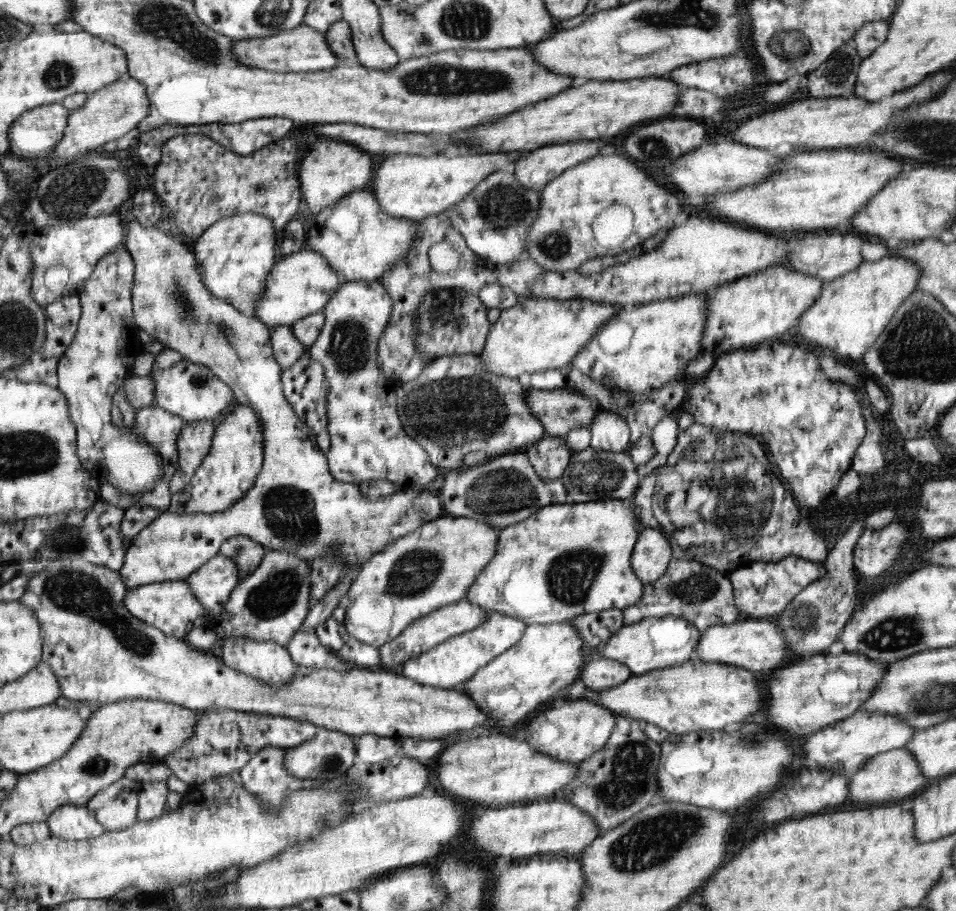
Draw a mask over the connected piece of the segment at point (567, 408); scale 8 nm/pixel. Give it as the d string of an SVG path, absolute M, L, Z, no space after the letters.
M570 387L554 390L526 388L531 412L541 420L549 437L566 439L570 430L590 427L595 414L603 410L596 399L589 399Z

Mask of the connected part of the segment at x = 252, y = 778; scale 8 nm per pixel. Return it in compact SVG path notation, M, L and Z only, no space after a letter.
M262 747L256 754L250 757L250 760L240 770L242 777L240 782L247 791L260 799L260 806L268 810L268 814L277 815L288 806L288 798L292 798L292 793L299 793L300 790L316 790L319 783L313 780L300 780L294 778L285 767L284 757L286 749L278 747Z

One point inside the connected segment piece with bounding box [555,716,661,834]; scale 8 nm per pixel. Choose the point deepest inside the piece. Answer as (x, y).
(619, 781)

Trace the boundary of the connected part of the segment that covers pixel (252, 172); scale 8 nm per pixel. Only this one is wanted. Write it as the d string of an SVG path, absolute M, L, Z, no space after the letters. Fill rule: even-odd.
M204 134L178 135L162 148L162 161L155 167L153 190L172 212L178 230L193 238L227 216L246 213L272 219L278 233L299 212L303 194L296 174L303 162L304 148L306 142L288 137L249 155L239 155Z

